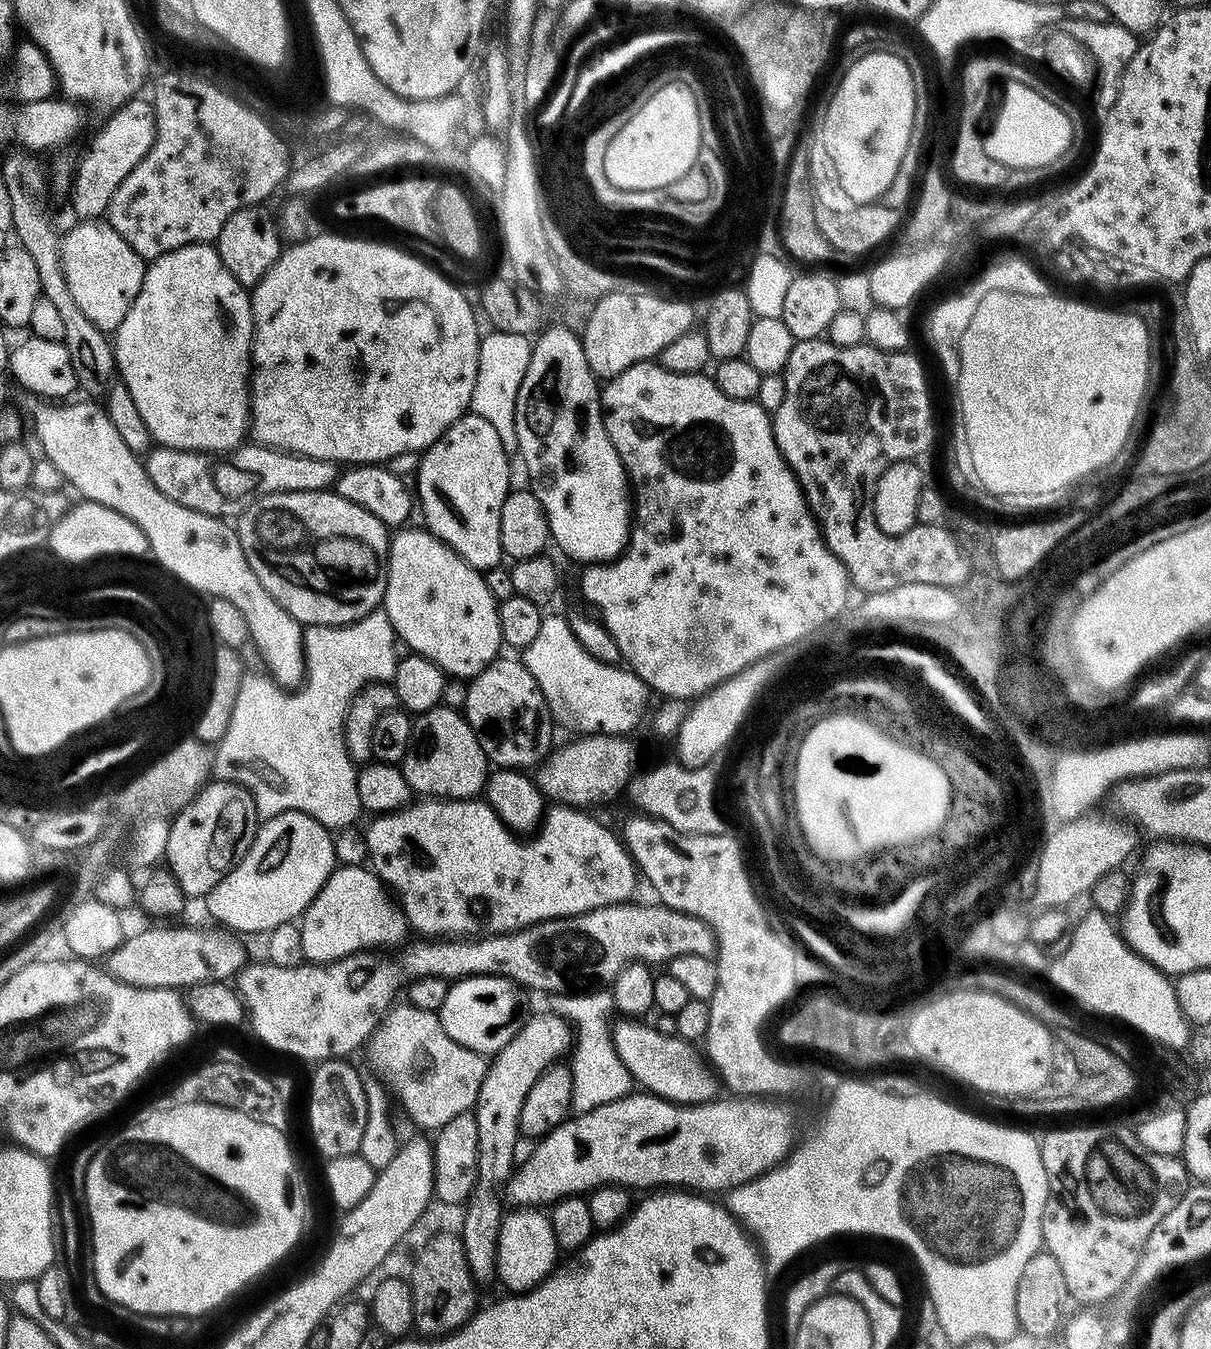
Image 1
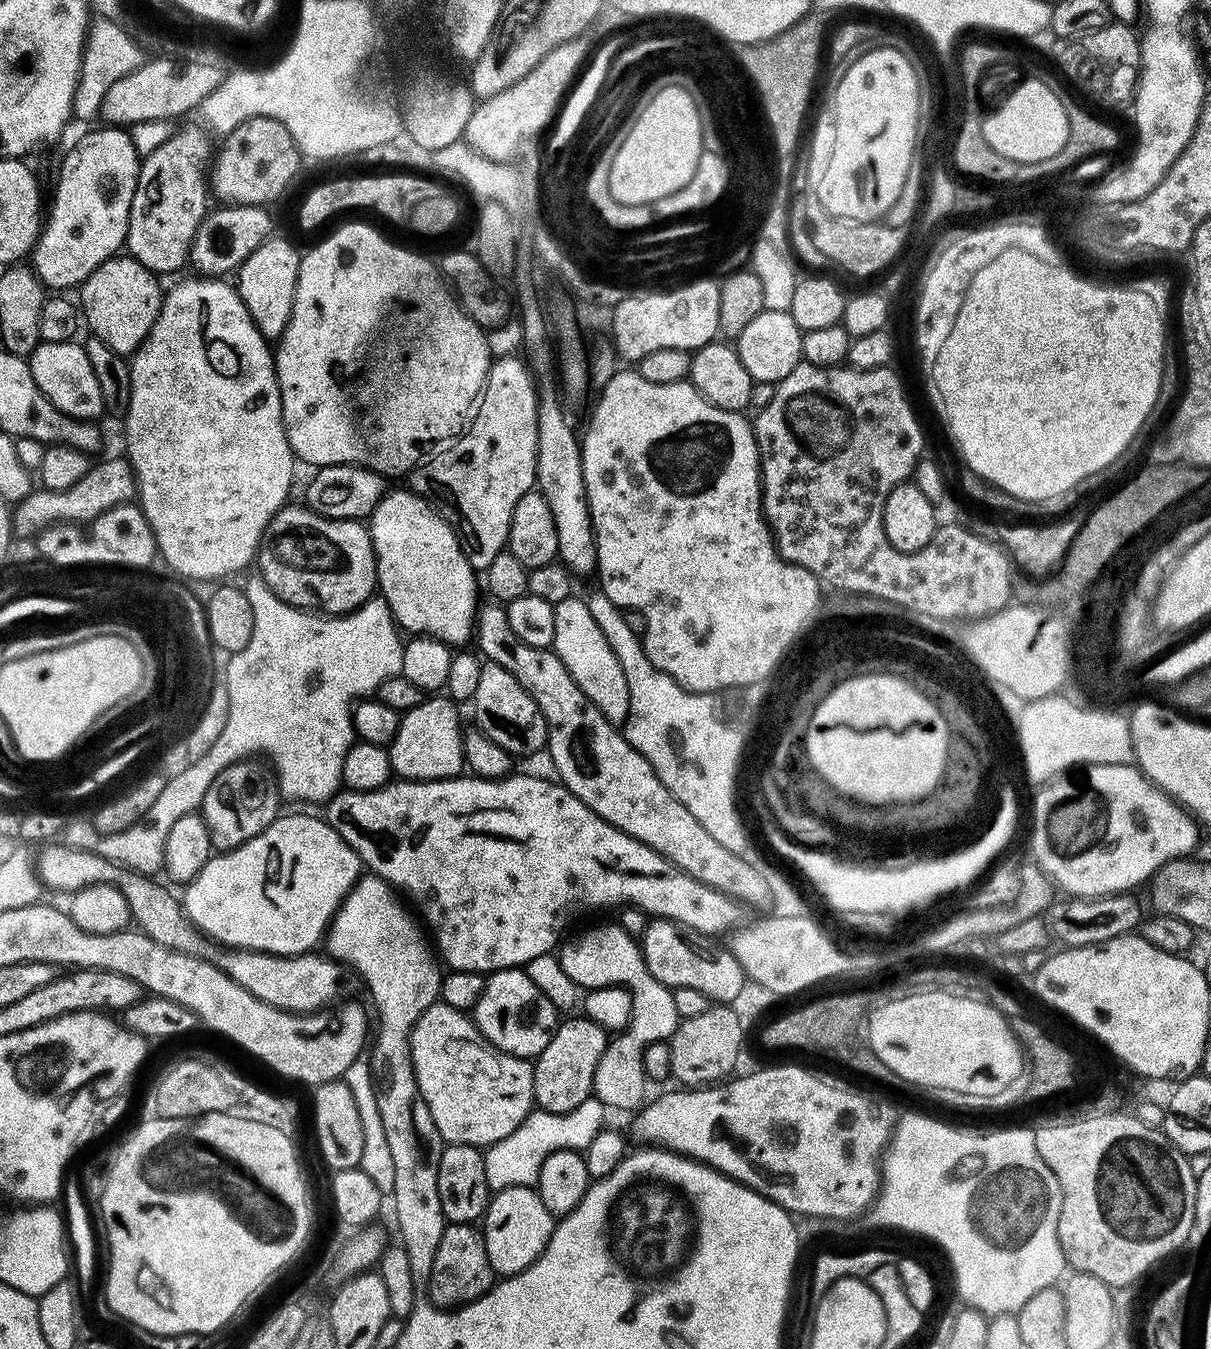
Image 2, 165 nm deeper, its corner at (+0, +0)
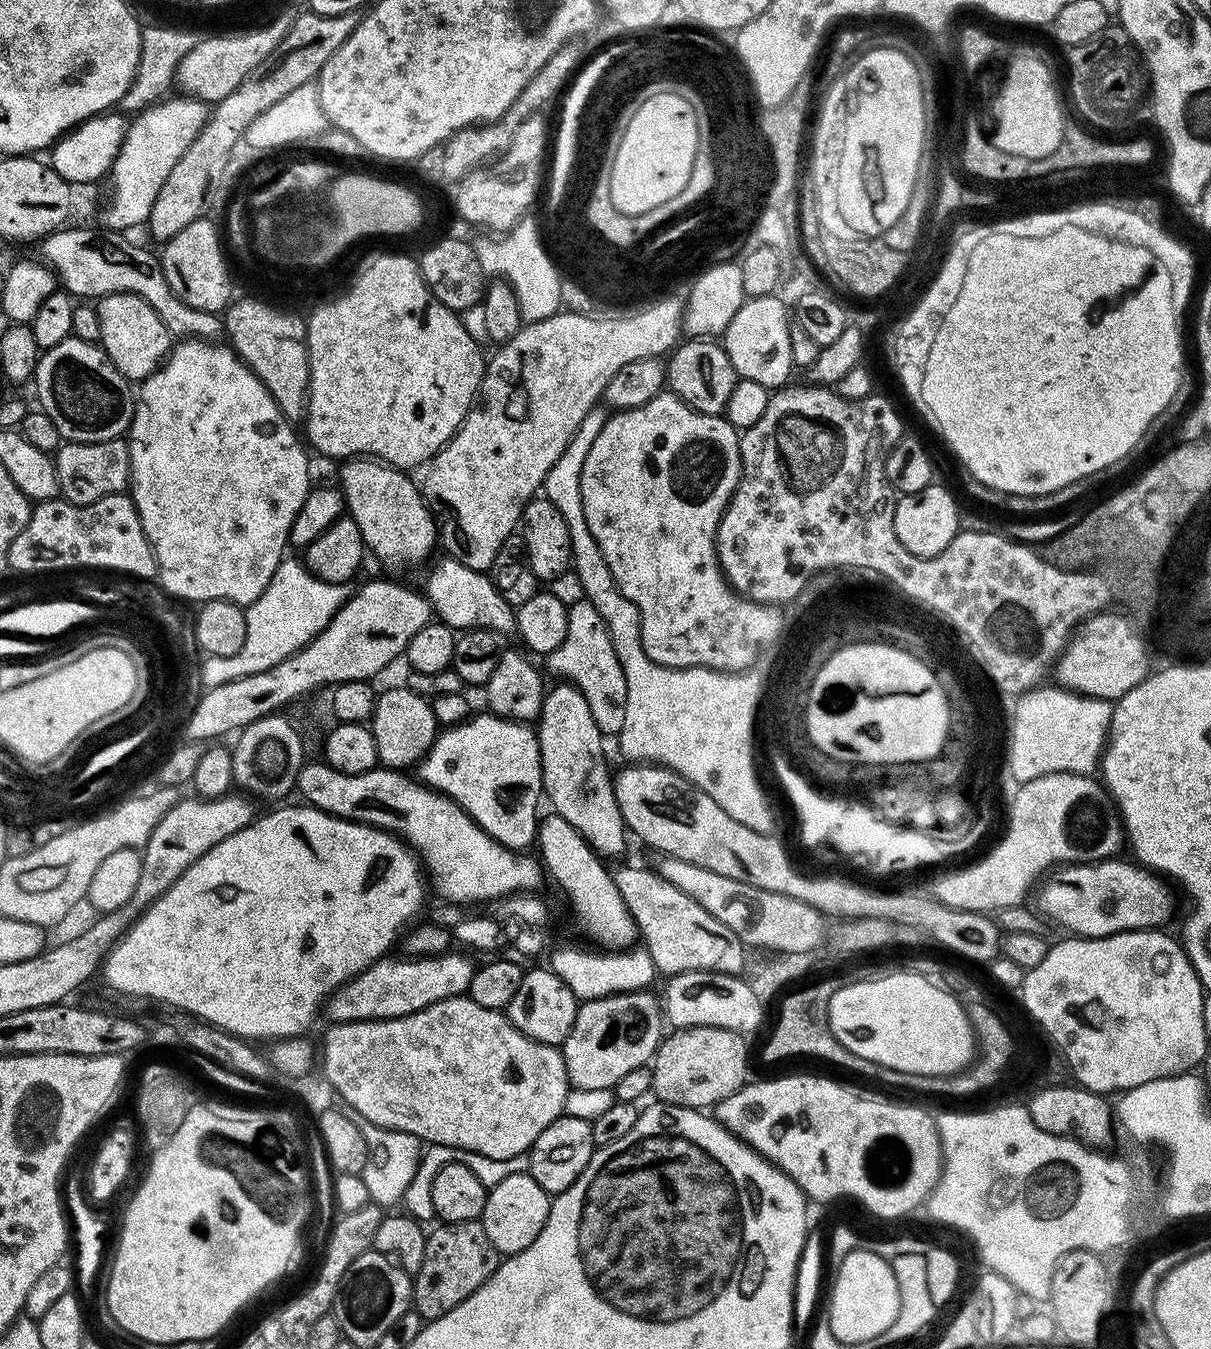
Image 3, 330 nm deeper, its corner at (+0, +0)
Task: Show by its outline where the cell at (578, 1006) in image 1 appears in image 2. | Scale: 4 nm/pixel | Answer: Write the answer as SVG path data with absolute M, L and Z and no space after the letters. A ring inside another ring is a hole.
M596 1096L566 1114L554 1115L544 1109L533 1109L518 1130L503 1140L489 1145L484 1151L487 1184L491 1191L504 1188L533 1187L540 1178L542 1162L559 1149L586 1150L604 1126L604 1102Z

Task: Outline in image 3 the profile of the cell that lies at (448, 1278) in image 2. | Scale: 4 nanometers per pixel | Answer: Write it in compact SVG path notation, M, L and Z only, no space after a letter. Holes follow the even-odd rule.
M467 1220L446 1224L437 1223L437 1228L427 1233L426 1254L422 1257L422 1266L414 1274L412 1282L411 1307L420 1315L421 1321L437 1320L454 1306L466 1302L502 1263L502 1253L496 1249L494 1242L486 1234L480 1220Z

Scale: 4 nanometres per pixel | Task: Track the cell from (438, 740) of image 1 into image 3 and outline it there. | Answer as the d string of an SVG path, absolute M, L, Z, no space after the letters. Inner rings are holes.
M407 686L388 688L377 695L370 727L377 761L393 770L408 770L411 764L412 767L419 765L438 735L438 721L431 703Z

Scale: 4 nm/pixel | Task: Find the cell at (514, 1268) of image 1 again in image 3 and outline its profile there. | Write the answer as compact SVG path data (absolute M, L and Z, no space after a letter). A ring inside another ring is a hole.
M527 1172L516 1173L488 1188L482 1223L490 1242L494 1242L496 1249L509 1257L515 1252L526 1250L526 1246L538 1238L551 1209L550 1193L542 1190L542 1186L538 1186L538 1182L534 1182Z

